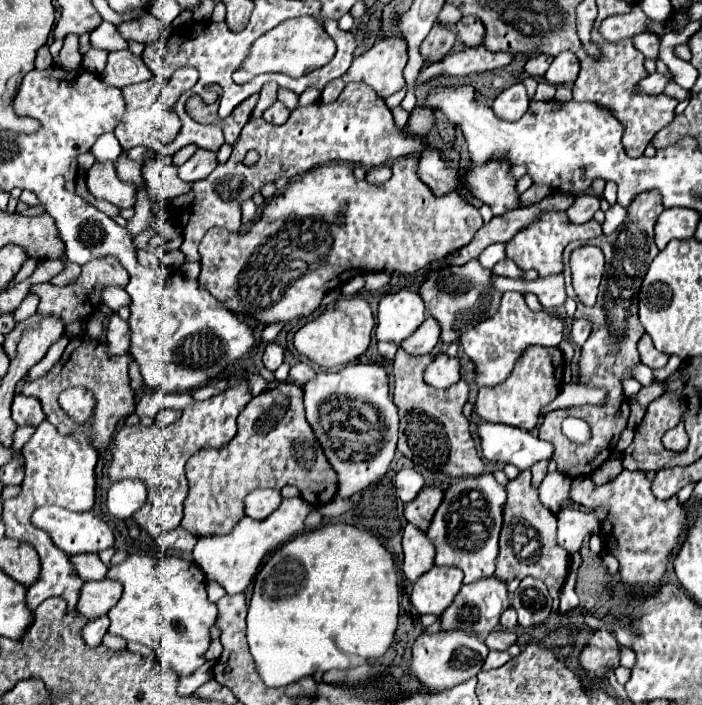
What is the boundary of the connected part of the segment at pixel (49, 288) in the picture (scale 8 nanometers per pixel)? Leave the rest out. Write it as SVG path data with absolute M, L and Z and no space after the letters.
M104 256L104 258L90 260L88 264L84 264L82 266L82 274L76 278L76 282L72 282L68 286L52 286L50 282L36 284L32 288L32 292L40 296L38 312L44 312L48 316L56 314L56 316L60 316L68 324L68 322L74 322L76 318L88 318L96 310L96 306L100 304L100 292L104 288L108 288L108 286L124 288L126 284L128 284L128 272L122 268L118 258Z

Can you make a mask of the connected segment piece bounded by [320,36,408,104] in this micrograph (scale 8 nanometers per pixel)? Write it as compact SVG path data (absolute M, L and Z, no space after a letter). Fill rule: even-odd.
M388 36L388 38L382 38L380 42L376 42L368 52L364 52L362 56L354 58L354 62L351 63L350 68L346 70L346 74L342 78L336 78L332 80L332 84L328 84L320 96L320 100L324 104L328 102L334 102L338 98L338 94L344 90L344 86L348 82L366 82L376 90L376 94L380 98L388 98L392 96L394 92L398 92L402 86L404 86L404 66L408 62L408 54L406 54L406 42L400 38L400 36ZM378 58L378 64L368 64L368 62L374 62Z

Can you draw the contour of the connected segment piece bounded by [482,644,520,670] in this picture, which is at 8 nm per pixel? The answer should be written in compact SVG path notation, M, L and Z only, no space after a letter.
M516 644L510 646L508 650L502 650L502 652L498 652L498 650L490 650L490 654L488 654L488 658L486 658L482 670L494 670L494 668L500 668L500 666L504 666L508 660L512 660L512 658L518 656L518 654L520 654L520 648L518 648Z

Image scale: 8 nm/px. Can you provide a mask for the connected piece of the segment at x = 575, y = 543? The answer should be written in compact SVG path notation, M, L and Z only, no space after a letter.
M562 508L558 514L558 544L566 548L570 554L578 552L582 540L588 534L598 534L596 522L604 522L606 516L608 516L606 508L598 508L592 512Z

